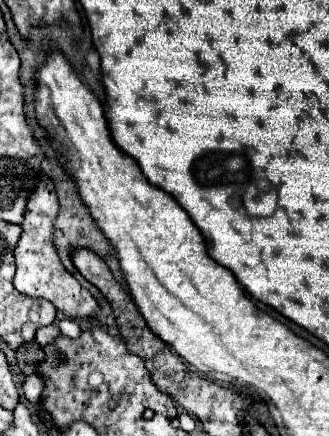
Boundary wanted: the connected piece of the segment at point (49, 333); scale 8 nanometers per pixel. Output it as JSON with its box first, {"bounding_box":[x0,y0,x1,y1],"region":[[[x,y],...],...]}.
{"bounding_box":[35,324,61,346],"region":[[[51,324],[51,326],[39,328],[35,340],[37,340],[41,346],[45,346],[45,344],[51,344],[51,340],[57,340],[59,334],[61,334],[61,332],[59,332],[59,326],[57,326],[57,324]]]}

